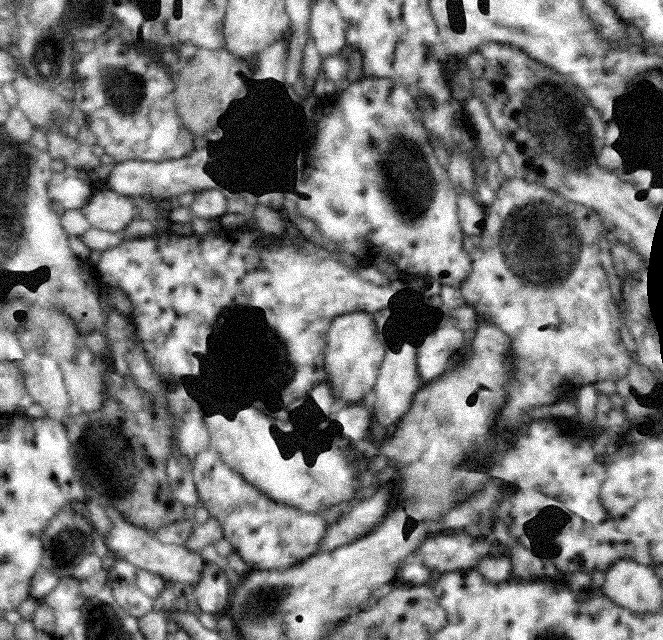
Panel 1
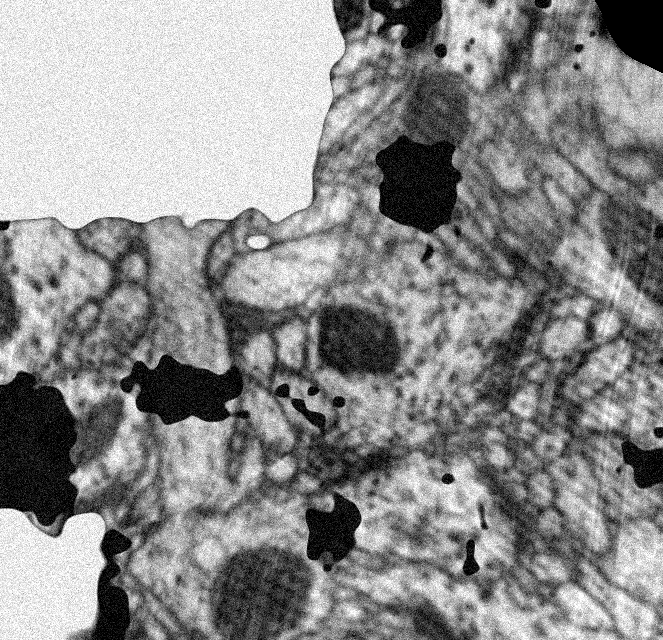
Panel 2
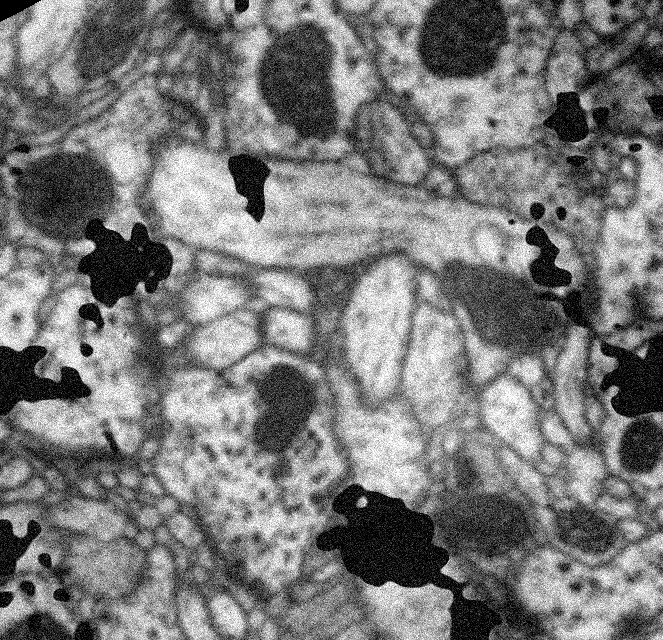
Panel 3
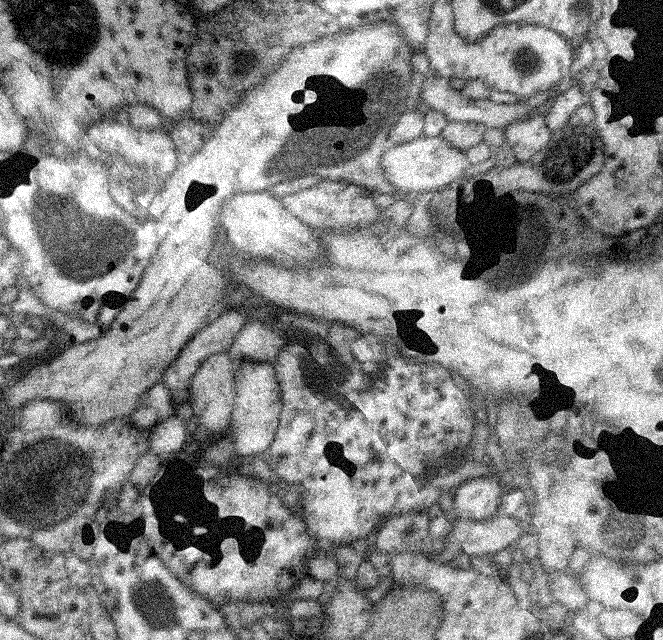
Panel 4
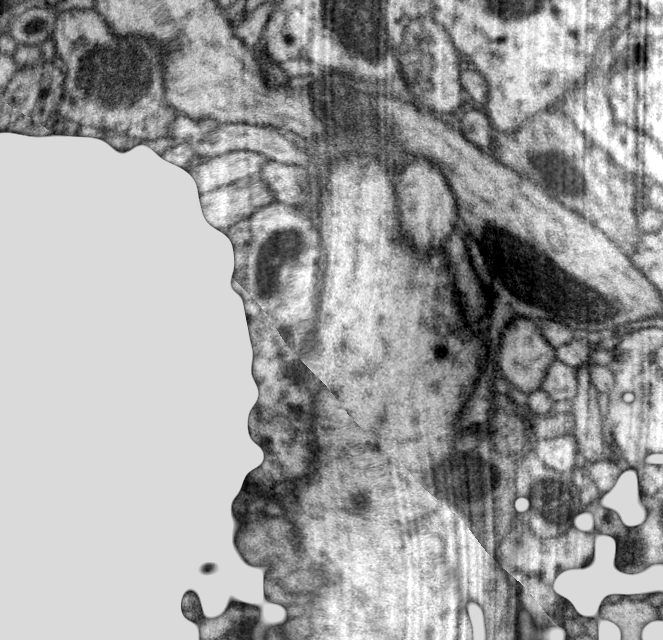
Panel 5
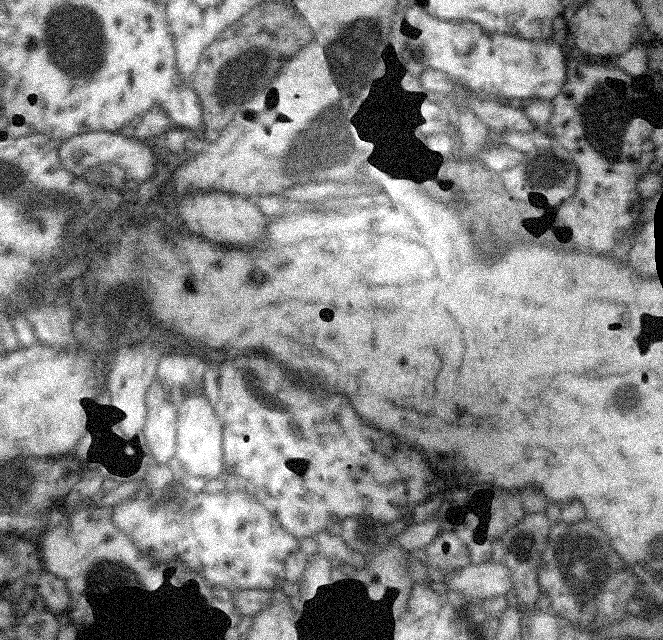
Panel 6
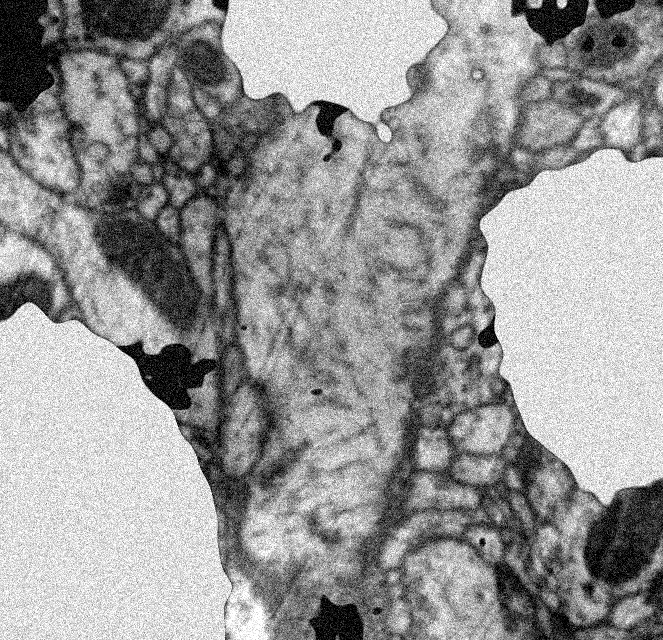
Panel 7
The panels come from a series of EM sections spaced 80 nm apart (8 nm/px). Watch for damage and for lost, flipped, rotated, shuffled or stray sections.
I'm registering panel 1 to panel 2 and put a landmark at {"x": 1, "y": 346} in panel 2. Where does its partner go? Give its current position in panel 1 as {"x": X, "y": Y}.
{"x": 567, "y": 624}

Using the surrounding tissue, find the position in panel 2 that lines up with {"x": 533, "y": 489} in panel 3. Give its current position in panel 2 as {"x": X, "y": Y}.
{"x": 395, "y": 87}

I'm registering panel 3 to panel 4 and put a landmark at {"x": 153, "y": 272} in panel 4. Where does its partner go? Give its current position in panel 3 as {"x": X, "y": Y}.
{"x": 300, "y": 174}

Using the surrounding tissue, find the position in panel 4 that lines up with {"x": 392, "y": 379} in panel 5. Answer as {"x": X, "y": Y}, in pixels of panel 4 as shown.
{"x": 397, "y": 283}

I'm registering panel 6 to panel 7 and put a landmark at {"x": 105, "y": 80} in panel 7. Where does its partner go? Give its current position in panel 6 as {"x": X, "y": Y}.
{"x": 533, "y": 77}

